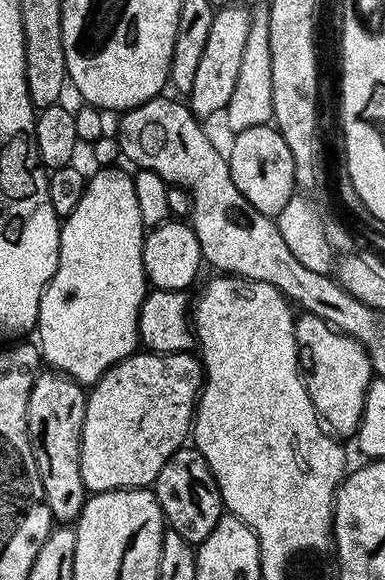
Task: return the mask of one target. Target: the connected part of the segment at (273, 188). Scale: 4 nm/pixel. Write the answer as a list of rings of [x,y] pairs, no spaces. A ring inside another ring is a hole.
[[[268,123],[254,124],[231,139],[230,164],[236,187],[260,213],[276,217],[296,191],[293,156],[286,139],[282,139],[278,130]]]

